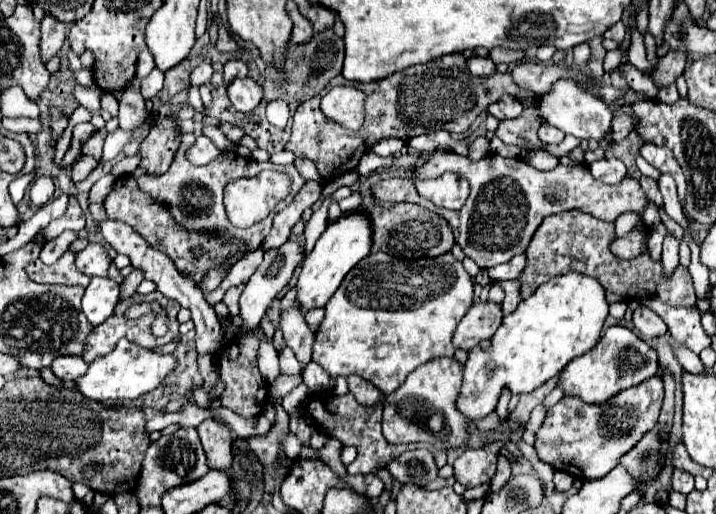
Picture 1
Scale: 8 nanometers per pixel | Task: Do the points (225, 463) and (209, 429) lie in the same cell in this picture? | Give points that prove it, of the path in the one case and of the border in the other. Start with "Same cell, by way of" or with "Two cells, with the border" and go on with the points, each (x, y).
Same cell, by way of (215, 445)

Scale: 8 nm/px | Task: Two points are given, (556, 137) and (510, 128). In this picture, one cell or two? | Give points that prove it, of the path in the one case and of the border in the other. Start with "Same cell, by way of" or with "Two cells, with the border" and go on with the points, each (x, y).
Two cells, with the border (543, 125), (540, 126), (540, 129), (538, 130), (538, 136), (540, 137), (540, 140), (543, 142), (543, 145)

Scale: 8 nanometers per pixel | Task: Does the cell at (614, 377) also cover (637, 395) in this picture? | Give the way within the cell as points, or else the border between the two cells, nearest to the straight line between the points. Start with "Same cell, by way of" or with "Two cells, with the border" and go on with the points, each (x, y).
Two cells, with the border (604, 404), (604, 402), (609, 402), (616, 394), (622, 393), (632, 386), (638, 386), (638, 384), (645, 382), (648, 378), (657, 376)

